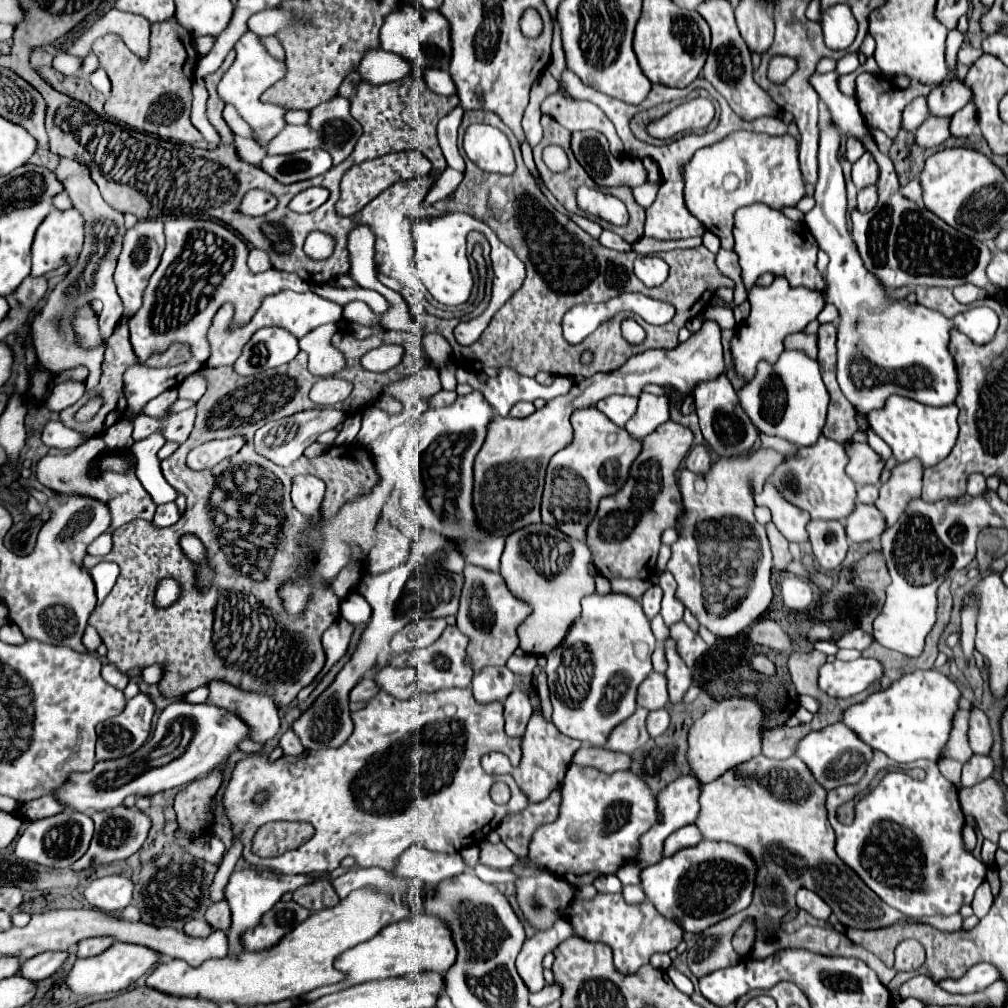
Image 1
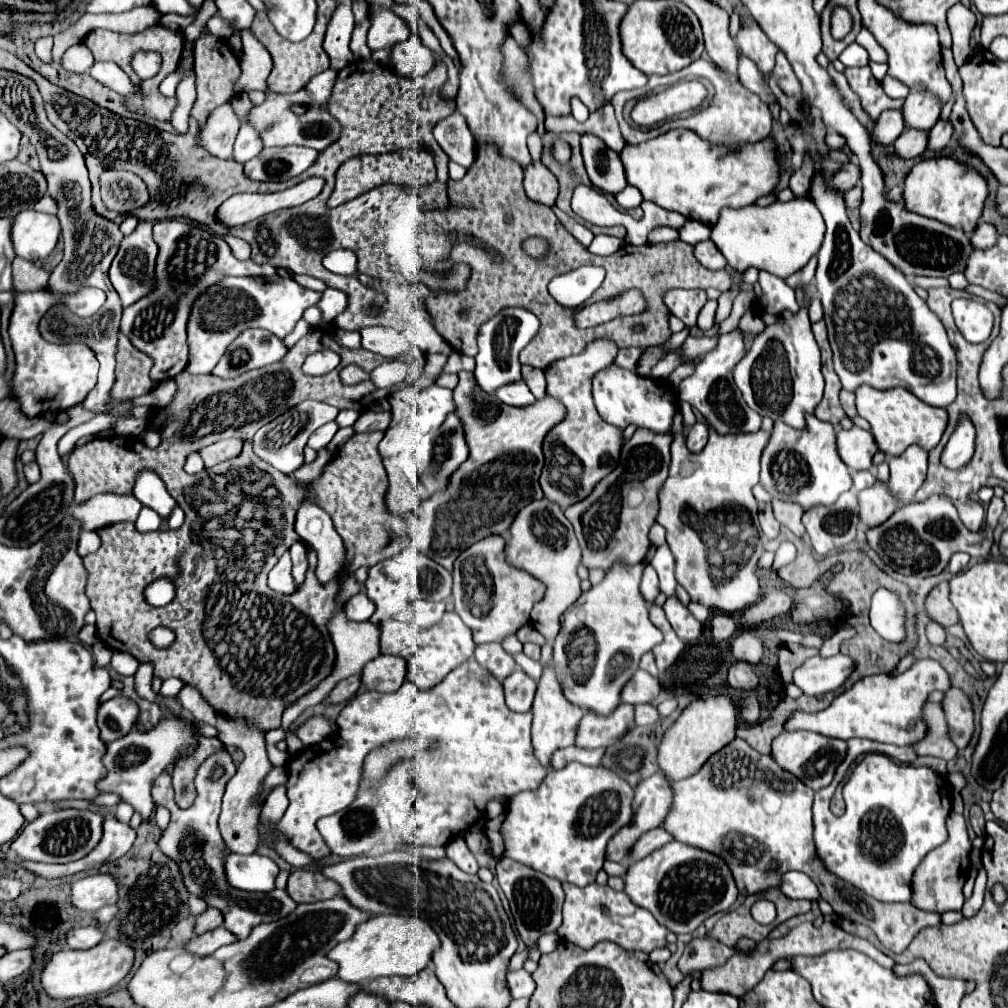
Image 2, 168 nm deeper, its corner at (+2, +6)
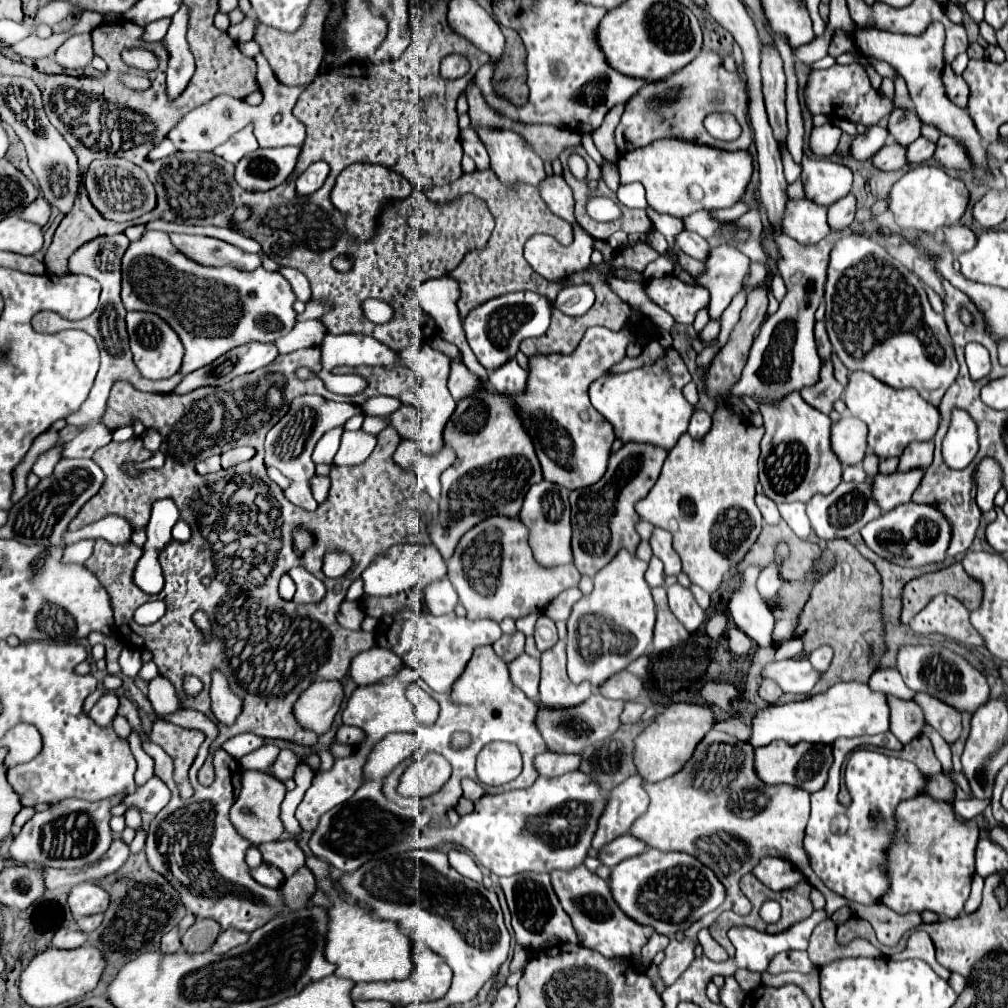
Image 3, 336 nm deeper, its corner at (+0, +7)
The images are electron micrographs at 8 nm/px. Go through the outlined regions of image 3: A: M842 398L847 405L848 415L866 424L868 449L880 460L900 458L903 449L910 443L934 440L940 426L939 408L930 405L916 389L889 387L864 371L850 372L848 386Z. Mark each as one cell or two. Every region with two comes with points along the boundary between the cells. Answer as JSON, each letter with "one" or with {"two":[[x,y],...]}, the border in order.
{"A":"one"}

